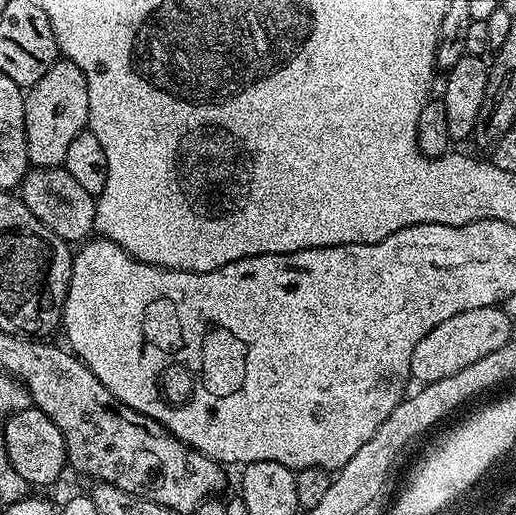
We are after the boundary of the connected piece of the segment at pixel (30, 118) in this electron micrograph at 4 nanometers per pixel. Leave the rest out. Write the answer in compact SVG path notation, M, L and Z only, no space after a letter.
M57 60L37 84L33 84L26 91L24 100L24 130L27 141L28 160L32 167L62 167L65 152L69 152L69 144L82 132L88 129L87 117L89 116L89 88L85 76L77 64L66 60Z

